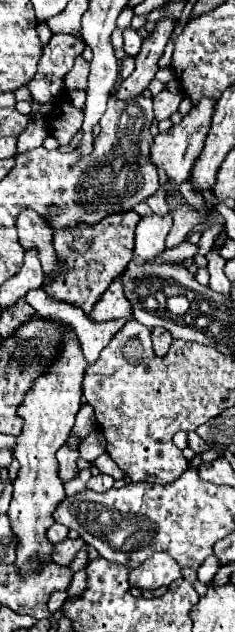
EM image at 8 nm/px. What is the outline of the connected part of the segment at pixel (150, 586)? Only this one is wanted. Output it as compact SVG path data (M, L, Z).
M164 552L152 554L144 564L130 570L130 584L140 590L156 590L182 578L182 568Z

